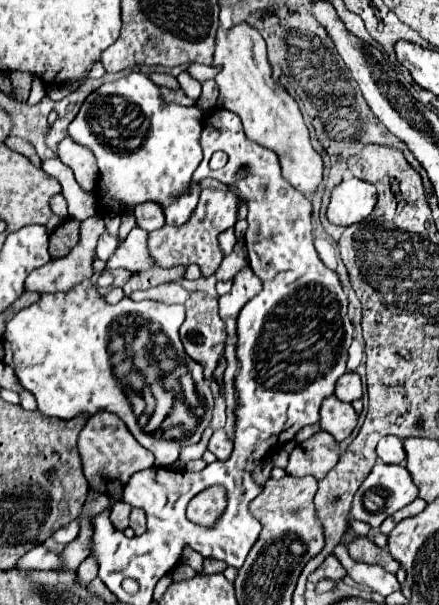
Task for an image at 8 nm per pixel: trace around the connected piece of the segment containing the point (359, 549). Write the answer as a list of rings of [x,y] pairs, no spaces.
[[[355,538],[349,544],[349,554],[355,562],[379,564],[381,568],[385,568],[391,574],[395,574],[399,570],[399,562],[385,548],[379,548],[371,538]]]

